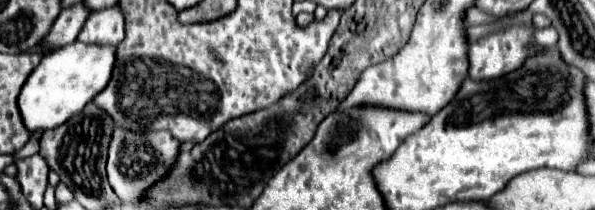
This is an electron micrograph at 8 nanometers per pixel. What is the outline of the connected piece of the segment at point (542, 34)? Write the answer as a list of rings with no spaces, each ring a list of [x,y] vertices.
[[[552,26],[545,29],[538,29],[534,32],[534,40],[536,40],[540,46],[548,48],[548,50],[556,47],[556,40],[558,40],[558,38],[558,33]]]

